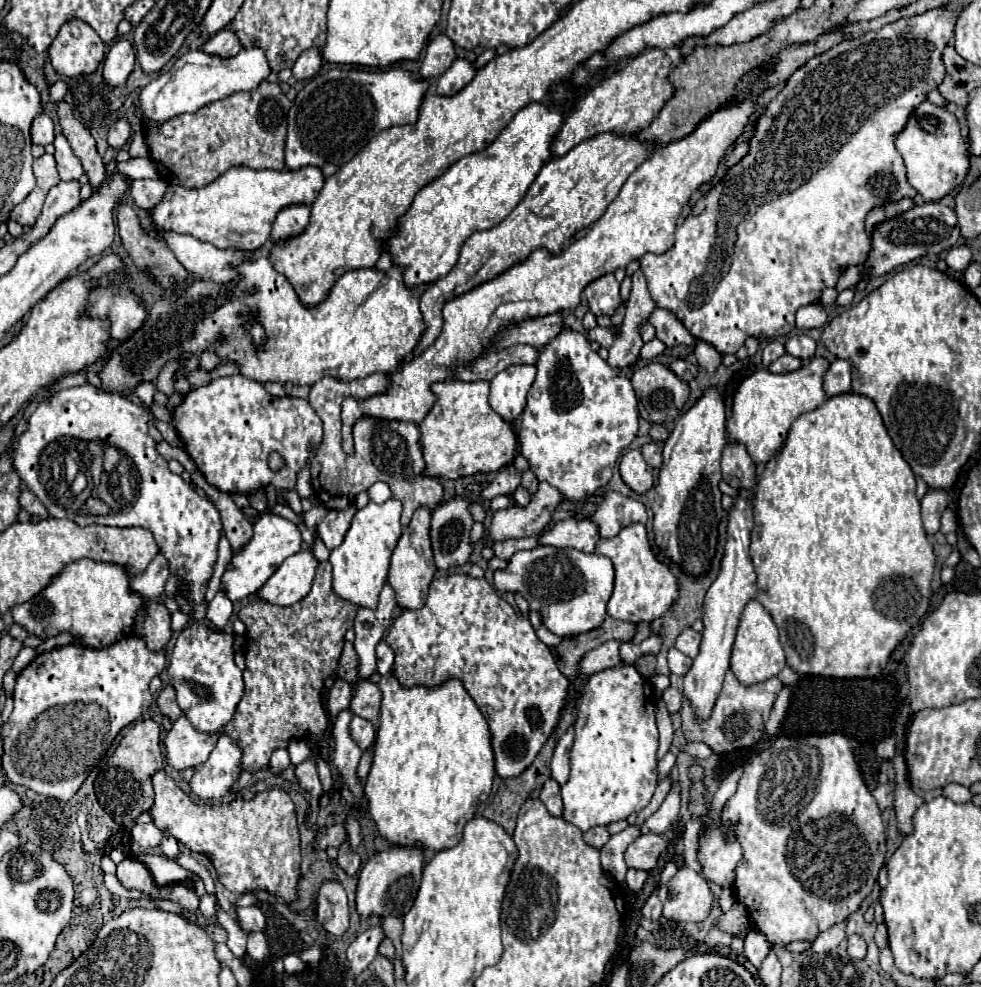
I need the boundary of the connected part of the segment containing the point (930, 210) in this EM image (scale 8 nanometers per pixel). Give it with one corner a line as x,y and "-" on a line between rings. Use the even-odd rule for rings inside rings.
938,202
928,204
916,204
908,212
902,212
890,220
884,220
874,226
870,234
870,252
864,262
858,264
862,270
862,278
856,284
856,290
864,290
868,280
888,274
892,268
898,268
910,260
916,260
926,254
942,254
944,250
950,250
960,238
956,214
952,208
942,206

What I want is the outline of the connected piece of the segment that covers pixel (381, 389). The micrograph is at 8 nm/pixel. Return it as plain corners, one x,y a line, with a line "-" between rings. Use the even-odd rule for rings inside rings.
376,372
360,380
352,382
338,382
330,378
322,378
310,388
310,406
316,410
324,424
324,438
322,446
318,448
312,466
310,466
310,482
314,488
316,500
326,510
348,510
350,504
356,500
360,492
366,492
374,482
386,482
392,490
392,496
402,502
402,526
406,528
410,524
412,512
426,504
428,508
436,508
442,500
442,486
436,478
422,476
424,460
420,452
420,430
416,430
414,422
404,420
378,420
372,416
362,416
354,424
354,452
346,454
342,450
342,402
344,398
356,398
366,400
376,394
384,394
390,390
390,374
388,372

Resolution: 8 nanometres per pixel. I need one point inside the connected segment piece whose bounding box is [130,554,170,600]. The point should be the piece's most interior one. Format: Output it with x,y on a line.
150,584

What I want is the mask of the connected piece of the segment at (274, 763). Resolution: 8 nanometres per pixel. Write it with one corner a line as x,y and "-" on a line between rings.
276,750
276,752
272,754
272,758
270,758
270,772
278,776
278,774
282,774
290,764
292,764
292,762
290,762
290,756
288,756
288,750

